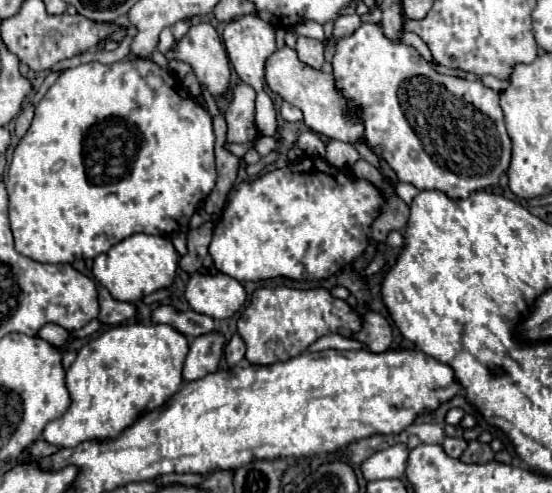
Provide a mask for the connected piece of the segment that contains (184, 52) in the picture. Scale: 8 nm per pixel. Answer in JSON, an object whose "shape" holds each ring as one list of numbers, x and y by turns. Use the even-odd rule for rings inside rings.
{"shape":[[209,23,191,27,191,31,181,39,177,51,167,53,167,59,187,61,193,67,199,83,215,99,223,99,227,95,231,83,227,51,217,31]]}

